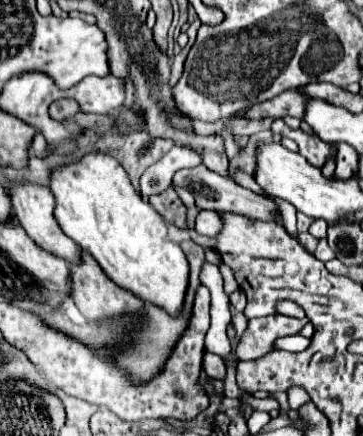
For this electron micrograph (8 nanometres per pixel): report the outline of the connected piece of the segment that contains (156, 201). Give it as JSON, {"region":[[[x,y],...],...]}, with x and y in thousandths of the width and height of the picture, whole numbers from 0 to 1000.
{"region":[[[474,429],[457,433],[446,447],[413,452],[413,470],[419,470],[463,511],[479,511],[485,521],[512,525],[512,475],[507,475],[507,466],[496,461],[490,443],[485,443]]]}

